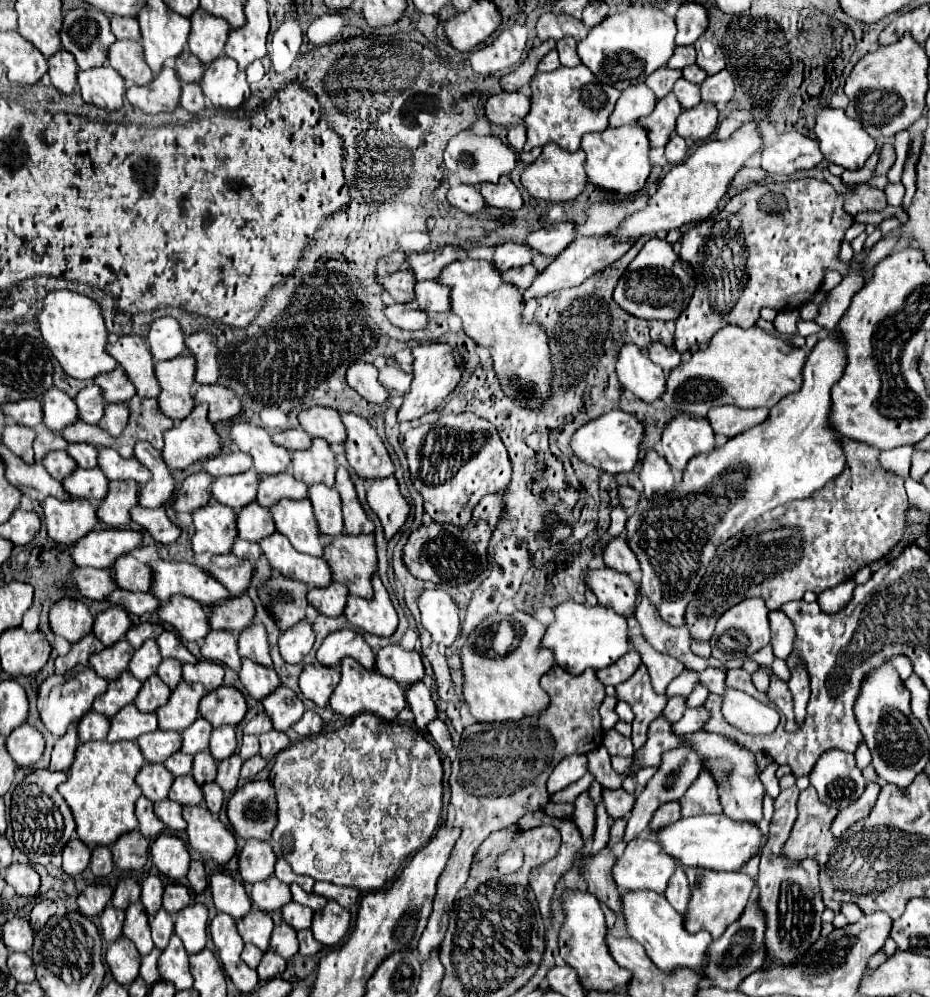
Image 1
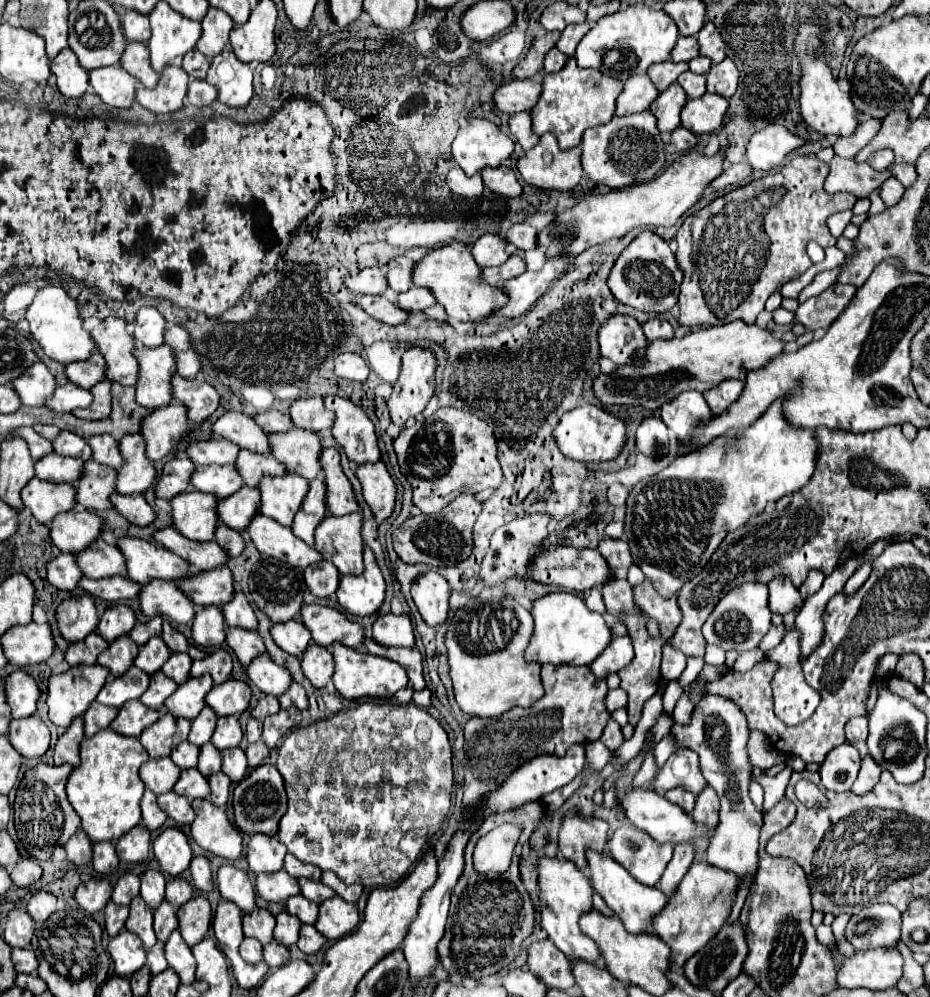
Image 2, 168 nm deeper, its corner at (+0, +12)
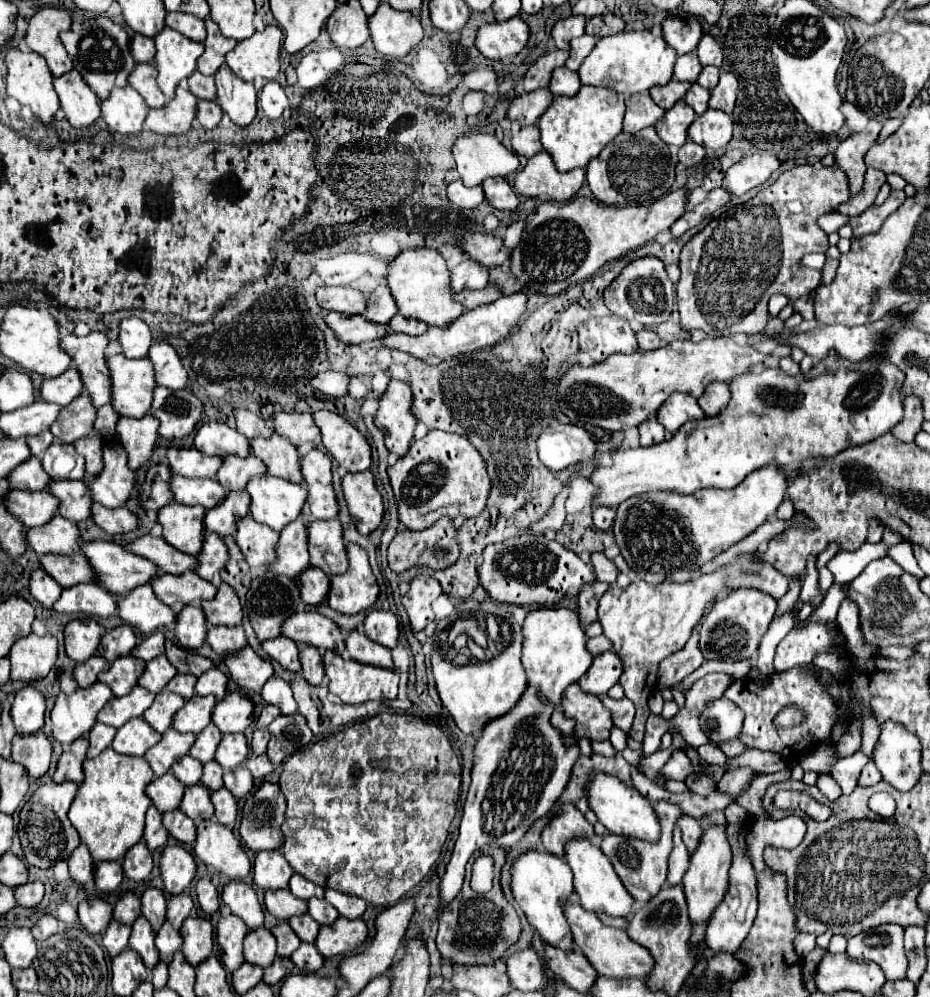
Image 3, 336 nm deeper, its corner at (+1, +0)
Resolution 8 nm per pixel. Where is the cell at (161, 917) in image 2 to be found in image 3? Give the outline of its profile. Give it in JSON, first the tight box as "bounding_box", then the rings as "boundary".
{"bounding_box":[156,922,182,964],"boundary":[[[164,922],[162,928],[160,928],[158,934],[156,934],[156,946],[158,946],[160,954],[162,954],[162,962],[168,964],[170,958],[174,956],[174,952],[180,950],[180,946],[182,946],[182,936],[180,936],[178,930],[174,930],[174,928],[170,926],[170,922]]]}

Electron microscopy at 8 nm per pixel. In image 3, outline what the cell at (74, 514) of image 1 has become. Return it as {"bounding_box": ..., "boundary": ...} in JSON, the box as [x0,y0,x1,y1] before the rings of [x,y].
{"bounding_box":[4,490,58,528],"boundary":[[[10,490],[4,504],[24,522],[26,528],[44,526],[58,512],[58,498],[54,498],[50,492]]]}

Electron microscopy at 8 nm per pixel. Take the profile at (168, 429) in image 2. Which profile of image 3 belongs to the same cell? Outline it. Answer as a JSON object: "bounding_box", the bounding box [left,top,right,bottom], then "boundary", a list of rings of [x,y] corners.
{"bounding_box":[116,414,158,470],"boundary":[[[146,414],[144,418],[126,418],[120,416],[116,422],[116,432],[122,442],[122,446],[128,452],[128,464],[132,470],[138,470],[144,466],[154,452],[154,446],[158,442],[158,418],[152,414]]]}

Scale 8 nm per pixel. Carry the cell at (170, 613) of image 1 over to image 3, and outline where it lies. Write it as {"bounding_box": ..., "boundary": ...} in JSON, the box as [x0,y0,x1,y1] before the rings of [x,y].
{"bounding_box":[118,584,178,634],"boundary":[[[150,584],[138,586],[128,596],[118,598],[118,614],[142,634],[150,634],[158,628],[172,628],[178,616],[170,606],[156,598]]]}

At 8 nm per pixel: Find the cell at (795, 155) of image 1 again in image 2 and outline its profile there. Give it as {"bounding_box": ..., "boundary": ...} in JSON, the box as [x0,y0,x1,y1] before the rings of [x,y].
{"bounding_box":[745,124,805,172],"boundary":[[[769,124],[751,136],[747,144],[745,160],[753,170],[769,172],[771,168],[779,166],[791,150],[803,144],[805,140],[793,136],[785,126]]]}

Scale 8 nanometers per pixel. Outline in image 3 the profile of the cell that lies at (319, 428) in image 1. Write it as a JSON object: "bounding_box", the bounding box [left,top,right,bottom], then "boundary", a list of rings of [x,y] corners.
{"bounding_box":[274,412,320,446],"boundary":[[[280,412],[274,416],[274,430],[286,436],[296,446],[304,442],[320,440],[320,430],[314,424],[314,418],[310,412],[294,412],[294,414]]]}

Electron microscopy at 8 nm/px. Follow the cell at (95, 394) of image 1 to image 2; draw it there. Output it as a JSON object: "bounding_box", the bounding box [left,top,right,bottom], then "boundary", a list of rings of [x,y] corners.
{"bounding_box":[45,384,93,412],"boundary":[[[63,384],[55,388],[55,394],[45,402],[45,406],[55,412],[73,412],[75,408],[91,406],[91,402],[93,396],[89,390],[83,390],[75,384]]]}

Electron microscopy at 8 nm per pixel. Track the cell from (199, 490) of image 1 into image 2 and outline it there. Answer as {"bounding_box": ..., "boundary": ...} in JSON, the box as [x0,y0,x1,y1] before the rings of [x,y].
{"bounding_box":[155,458,193,498],"boundary":[[[173,458],[163,466],[163,482],[155,484],[157,498],[173,498],[187,490],[191,480],[193,464],[189,458]]]}

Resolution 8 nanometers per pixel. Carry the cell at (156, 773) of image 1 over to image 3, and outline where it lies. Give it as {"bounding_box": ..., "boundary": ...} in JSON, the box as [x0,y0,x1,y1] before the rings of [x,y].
{"bounding_box":[144,772,184,812],"boundary":[[[170,772],[156,778],[156,780],[152,780],[144,790],[146,790],[146,796],[152,800],[152,804],[160,812],[176,810],[180,800],[182,800],[182,794],[184,794],[182,782],[178,782],[174,778],[174,774],[170,774]]]}

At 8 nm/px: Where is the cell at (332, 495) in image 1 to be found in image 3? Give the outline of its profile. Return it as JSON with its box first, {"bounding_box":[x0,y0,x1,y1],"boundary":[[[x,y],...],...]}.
{"bounding_box":[268,514,310,578],"boundary":[[[300,514],[290,526],[286,526],[286,530],[280,532],[276,554],[276,562],[268,568],[274,574],[286,574],[294,578],[304,572],[306,566],[310,566],[304,514]]]}

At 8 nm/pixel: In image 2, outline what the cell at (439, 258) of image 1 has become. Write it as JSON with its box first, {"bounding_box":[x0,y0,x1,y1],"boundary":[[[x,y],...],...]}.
{"bounding_box":[387,256,415,294],"boundary":[[[405,256],[395,258],[387,264],[387,286],[391,292],[401,294],[401,292],[407,292],[407,288],[411,288],[413,266],[415,266],[415,262]]]}

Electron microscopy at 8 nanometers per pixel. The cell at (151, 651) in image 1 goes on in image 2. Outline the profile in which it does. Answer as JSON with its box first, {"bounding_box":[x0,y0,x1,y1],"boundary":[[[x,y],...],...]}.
{"bounding_box":[135,638,171,676],"boundary":[[[151,638],[145,646],[141,646],[139,656],[135,658],[135,666],[151,676],[157,670],[161,670],[161,666],[167,662],[169,656],[171,650],[167,648],[167,644],[161,638]]]}

